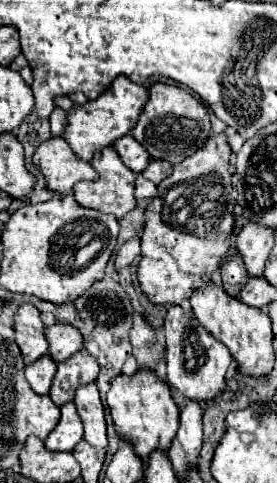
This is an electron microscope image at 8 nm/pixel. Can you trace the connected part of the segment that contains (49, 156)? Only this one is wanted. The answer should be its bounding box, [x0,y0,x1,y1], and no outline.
[33,138,97,194]

